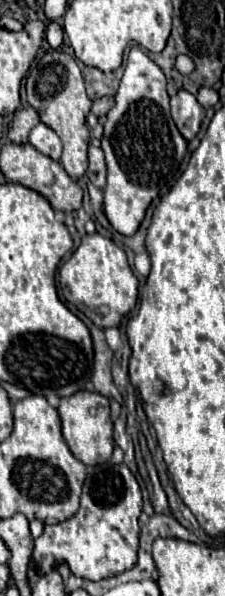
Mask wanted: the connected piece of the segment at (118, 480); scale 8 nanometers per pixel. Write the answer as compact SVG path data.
M104 462L98 466L88 468L88 476L84 482L82 490L82 500L80 500L80 510L76 512L74 520L66 520L54 526L44 526L42 538L34 542L34 552L32 558L36 562L36 568L40 574L48 574L56 570L60 564L66 564L74 576L86 578L86 580L104 580L112 578L116 574L122 574L130 570L138 562L138 536L140 536L140 526L138 526L138 516L142 512L142 494L140 486L130 472L126 464L114 464L114 462Z

